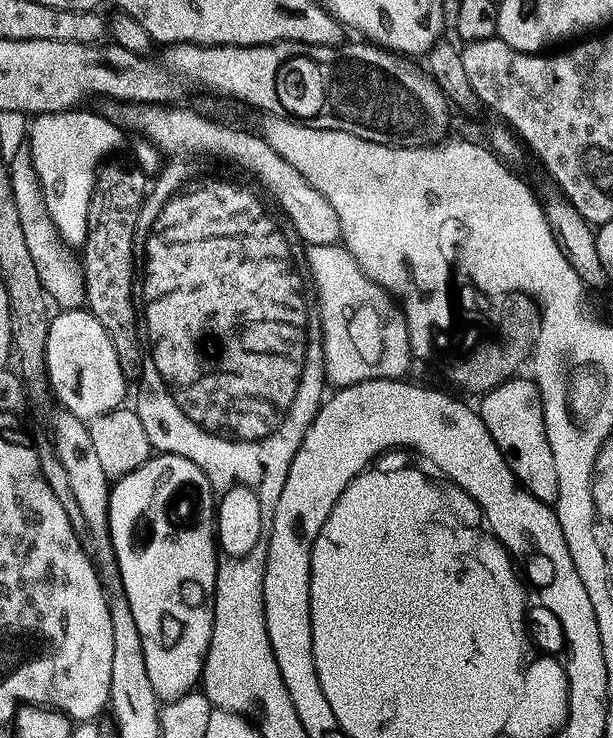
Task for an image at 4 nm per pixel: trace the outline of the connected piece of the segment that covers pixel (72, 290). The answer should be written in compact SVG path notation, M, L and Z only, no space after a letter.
M27 147L18 150L10 162L12 177L12 193L18 210L18 218L22 218L22 234L26 234L26 246L30 246L30 258L34 258L34 266L38 270L38 278L45 293L50 297L53 305L61 309L79 308L85 303L84 273L79 259L76 260L69 252L63 240L56 233L48 211L44 205L44 197L40 193L36 171L32 165L32 156Z

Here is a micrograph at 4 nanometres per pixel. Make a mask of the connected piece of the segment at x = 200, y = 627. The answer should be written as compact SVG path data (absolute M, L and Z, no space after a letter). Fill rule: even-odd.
M169 452L149 455L148 461L138 470L119 477L108 490L108 539L116 555L116 569L124 587L124 597L130 604L130 614L138 625L142 638L142 654L146 654L146 674L150 674L150 686L161 701L177 700L193 691L201 683L204 659L210 646L210 634L214 626L214 602L216 601L216 562L218 540L214 535L217 499L206 474L190 458L175 456ZM190 482L192 488L202 493L200 508L204 508L204 520L197 532L178 534L164 524L164 500L176 484Z

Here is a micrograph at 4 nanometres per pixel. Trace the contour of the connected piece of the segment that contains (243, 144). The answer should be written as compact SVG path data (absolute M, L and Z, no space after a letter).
M105 99L102 115L121 129L137 128L145 141L155 144L161 153L195 154L197 157L217 156L220 160L229 160L240 168L256 175L255 183L269 197L276 199L276 204L285 212L283 215L290 221L292 229L305 245L326 246L337 243L341 239L338 213L330 202L310 182L266 142L263 135L246 132L242 128L230 128L226 124L218 124L214 120L195 112L192 108L172 108L168 104L130 104Z

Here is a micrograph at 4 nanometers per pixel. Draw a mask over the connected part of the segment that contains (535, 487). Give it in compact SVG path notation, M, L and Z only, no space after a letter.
M513 378L502 386L484 393L479 401L478 411L490 438L502 450L506 466L515 474L516 481L534 498L555 505L558 498L558 473L554 467L554 454L550 451L550 442L546 438L544 407L535 380L531 378Z

